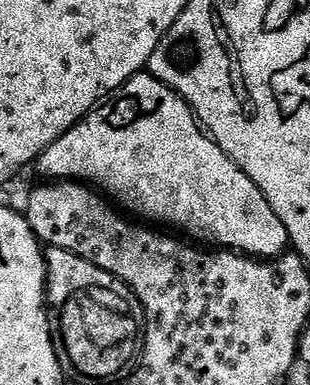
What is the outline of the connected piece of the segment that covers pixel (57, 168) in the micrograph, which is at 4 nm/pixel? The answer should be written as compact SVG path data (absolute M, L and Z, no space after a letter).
M151 74L132 76L111 98L105 99L103 103L93 108L87 116L83 116L73 128L66 130L66 134L62 134L62 138L58 138L54 141L54 143L40 155L38 161L38 169L39 168L44 178L47 178L49 181L79 182L81 184L95 186L105 197L113 198L112 196L116 196L117 201L115 200L115 203L117 205L125 204L125 206L129 208L129 210L127 209L129 213L137 212L138 215L145 216L145 218L140 218L148 222L155 222L157 225L169 224L172 228L181 228L181 230L185 232L185 234L183 233L185 237L191 238L196 242L203 242L208 246L219 246L221 249L231 250L246 256L254 256L261 260L271 260L277 256L283 256L290 248L286 226L282 226L282 218L278 218L278 214L274 214L274 210L270 206L270 202L266 202L262 190L258 190L258 186L254 186L254 182L250 182L248 175L244 173L243 170L213 142L211 136L200 127L200 122L196 119L195 114L192 113L190 105L188 105L173 88L167 88L161 80L154 78Z

